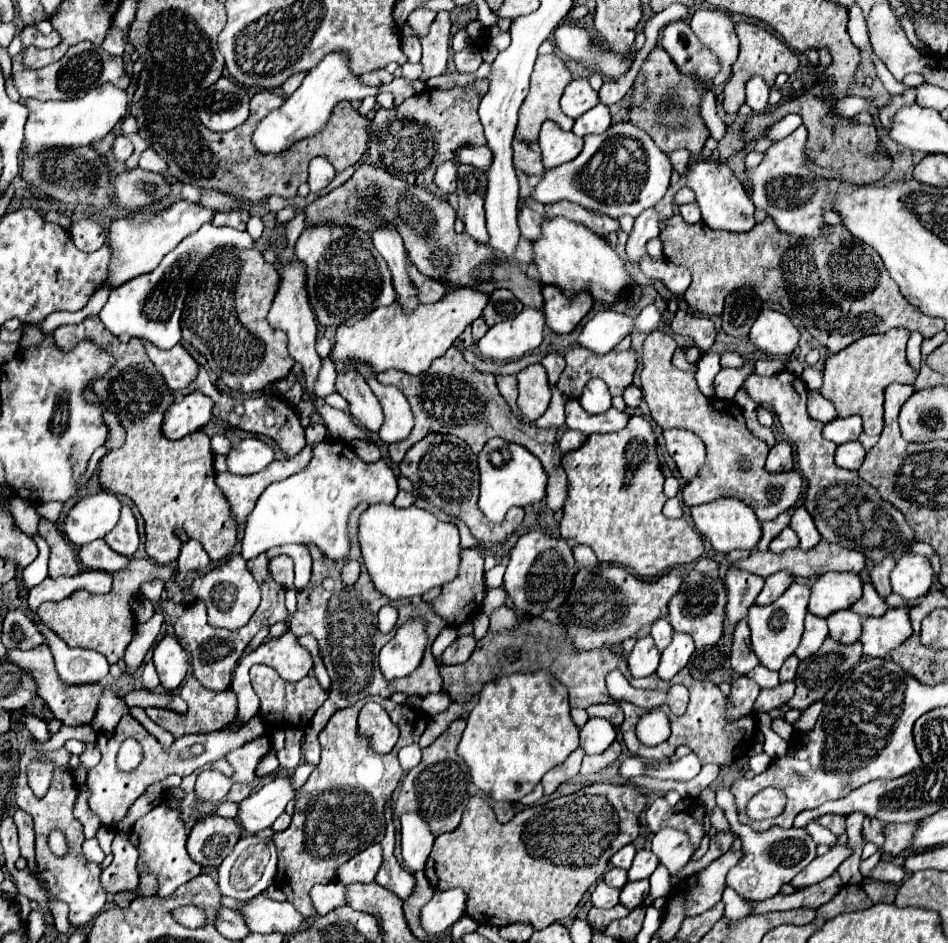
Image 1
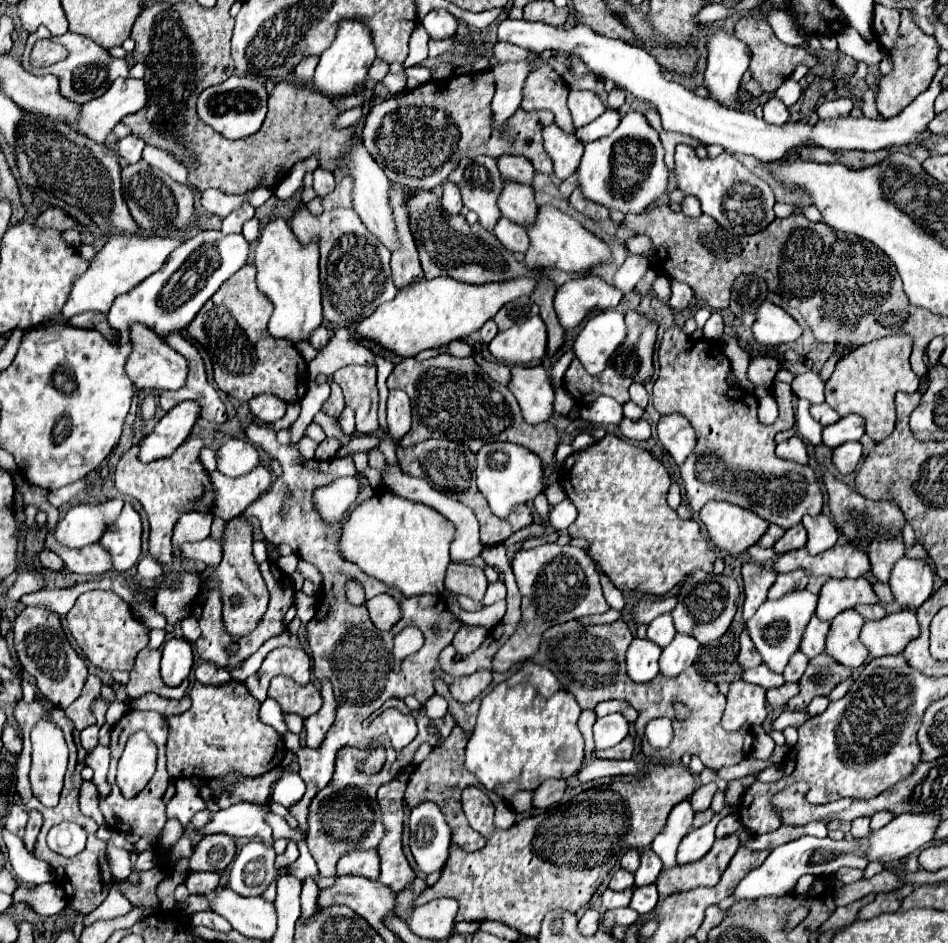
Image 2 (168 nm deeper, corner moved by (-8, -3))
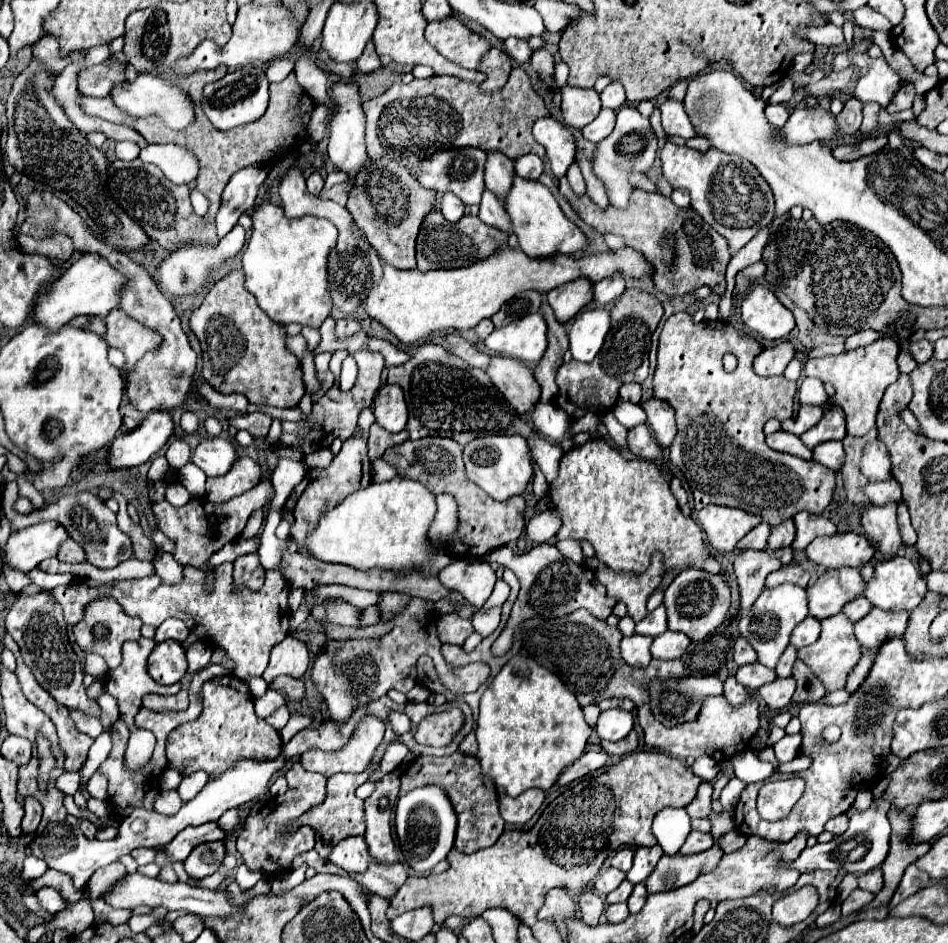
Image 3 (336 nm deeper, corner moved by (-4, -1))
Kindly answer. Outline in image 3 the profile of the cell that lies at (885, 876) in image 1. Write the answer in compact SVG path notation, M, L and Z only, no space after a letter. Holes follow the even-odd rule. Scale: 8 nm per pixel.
M874 868L872 872L858 876L858 886L862 890L868 890L868 892L878 894L882 890L882 884L884 884L884 878L882 878L882 870L880 868Z

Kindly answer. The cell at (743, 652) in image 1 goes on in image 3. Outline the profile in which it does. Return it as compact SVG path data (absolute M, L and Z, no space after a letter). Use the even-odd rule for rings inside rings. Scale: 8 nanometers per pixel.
M738 638L734 643L734 662L738 666L746 666L746 664L756 662L756 652L744 638Z

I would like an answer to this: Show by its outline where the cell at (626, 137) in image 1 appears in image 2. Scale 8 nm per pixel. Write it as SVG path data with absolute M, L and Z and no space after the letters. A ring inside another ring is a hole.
M628 112L610 136L586 144L576 174L576 188L580 188L586 200L602 204L608 210L620 210L624 214L642 214L654 206L658 198L666 194L670 176L664 164L664 148L658 132L640 112Z

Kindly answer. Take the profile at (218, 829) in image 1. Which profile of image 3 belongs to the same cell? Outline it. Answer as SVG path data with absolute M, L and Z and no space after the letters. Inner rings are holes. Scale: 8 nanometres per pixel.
M206 842L206 844L200 844L186 858L184 870L186 870L186 874L190 878L202 880L202 878L214 874L220 868L224 856L226 856L224 842Z

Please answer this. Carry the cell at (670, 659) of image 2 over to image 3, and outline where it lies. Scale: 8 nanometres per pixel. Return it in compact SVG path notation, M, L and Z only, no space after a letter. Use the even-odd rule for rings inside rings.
M666 630L666 632L662 632L660 636L654 638L654 642L650 646L650 654L654 658L674 660L674 658L680 658L686 652L688 644L690 644L690 638L686 634Z

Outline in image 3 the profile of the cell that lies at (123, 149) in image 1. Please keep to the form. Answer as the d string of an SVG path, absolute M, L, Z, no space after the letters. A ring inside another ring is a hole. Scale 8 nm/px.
M134 142L116 144L116 158L120 158L120 160L134 160L134 158L138 158L138 154L140 154L140 148Z

